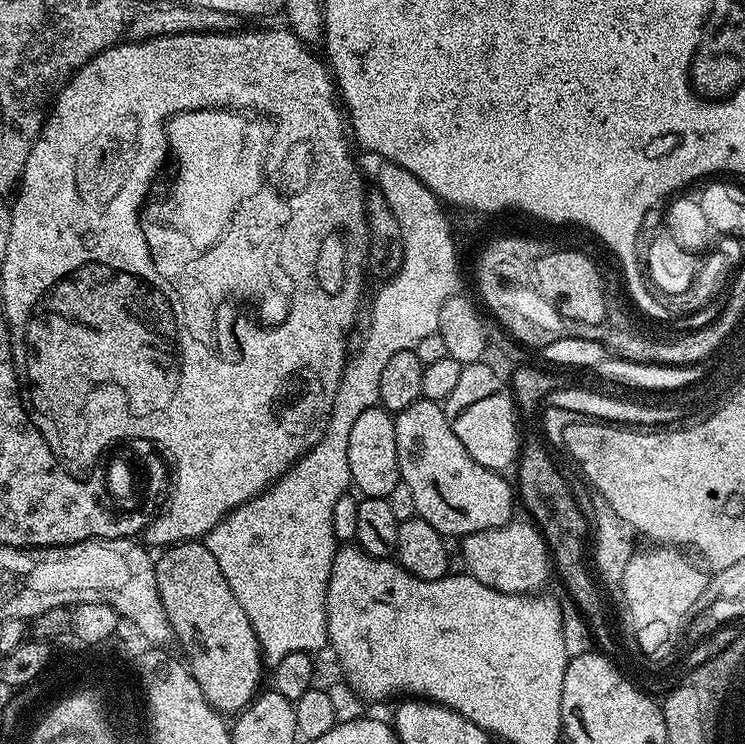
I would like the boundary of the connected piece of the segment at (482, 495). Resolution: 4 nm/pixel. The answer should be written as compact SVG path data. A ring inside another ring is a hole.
M421 398L406 406L406 410L395 413L394 442L398 446L398 470L401 481L410 486L410 491L414 493L416 516L430 522L430 526L434 526L434 530L438 530L441 536L463 538L478 530L500 528L513 519L513 485L509 481L508 485L501 473L486 466L478 466L478 462L474 462L470 454L466 454L466 446L462 446L462 442L458 442L458 434L450 430L450 422L437 401Z

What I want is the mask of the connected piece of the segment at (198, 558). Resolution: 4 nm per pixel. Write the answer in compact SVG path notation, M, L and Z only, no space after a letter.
M185 542L165 547L156 560L156 581L175 643L180 643L180 648L184 651L183 659L192 672L192 677L198 682L202 694L221 714L243 712L258 694L261 687L260 675L266 672L266 665L260 655L260 643L254 634L254 626L250 626L246 610L242 610L238 598L234 598L230 582L226 582L222 570L218 570L214 554L210 554L203 542Z

